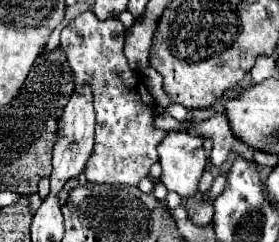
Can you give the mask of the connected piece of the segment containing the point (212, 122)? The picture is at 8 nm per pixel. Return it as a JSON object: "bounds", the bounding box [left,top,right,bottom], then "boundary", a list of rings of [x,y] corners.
{"bounds":[182,114,246,166],"boundary":[[[214,114],[212,118],[202,120],[198,124],[192,120],[184,120],[182,124],[188,128],[190,134],[198,134],[212,142],[210,162],[214,166],[222,166],[230,154],[238,154],[238,156],[246,158],[242,152],[238,152],[238,146],[244,146],[244,142],[232,132],[226,114]]]}

